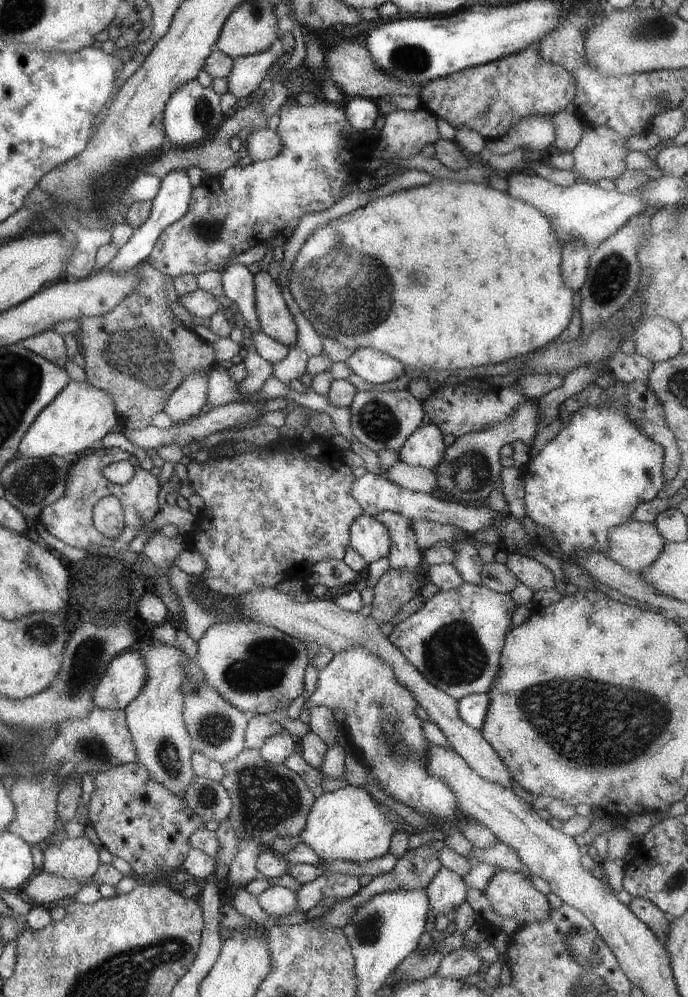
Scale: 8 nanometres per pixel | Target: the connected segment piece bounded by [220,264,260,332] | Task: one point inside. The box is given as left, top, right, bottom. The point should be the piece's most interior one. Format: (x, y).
(237, 281)

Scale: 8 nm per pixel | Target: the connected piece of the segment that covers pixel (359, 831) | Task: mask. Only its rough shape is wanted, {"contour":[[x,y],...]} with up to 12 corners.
{"contour":[[349,784],[315,797],[298,834],[327,861],[387,853],[401,818]]}

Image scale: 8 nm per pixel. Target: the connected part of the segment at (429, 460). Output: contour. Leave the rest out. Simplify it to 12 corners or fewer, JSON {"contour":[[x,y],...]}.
{"contour":[[417,427],[398,460],[434,471],[445,449],[439,428]]}

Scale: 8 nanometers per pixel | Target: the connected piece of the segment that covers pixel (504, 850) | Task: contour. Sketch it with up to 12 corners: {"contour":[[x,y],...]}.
{"contour":[[501,841],[491,848],[473,848],[469,866],[489,864],[501,870],[526,871]]}

